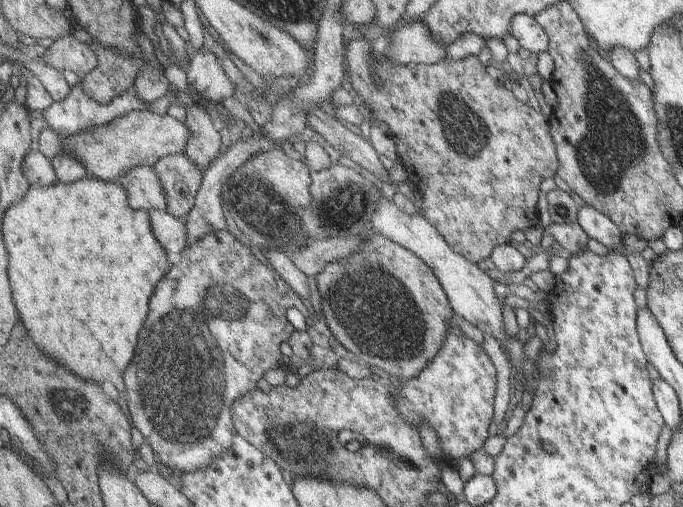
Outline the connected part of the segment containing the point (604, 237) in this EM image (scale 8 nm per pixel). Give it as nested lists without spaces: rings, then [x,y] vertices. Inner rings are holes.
[[[578,207],[575,222],[585,231],[588,238],[594,238],[609,251],[615,251],[622,244],[622,233],[617,224],[595,207]]]

